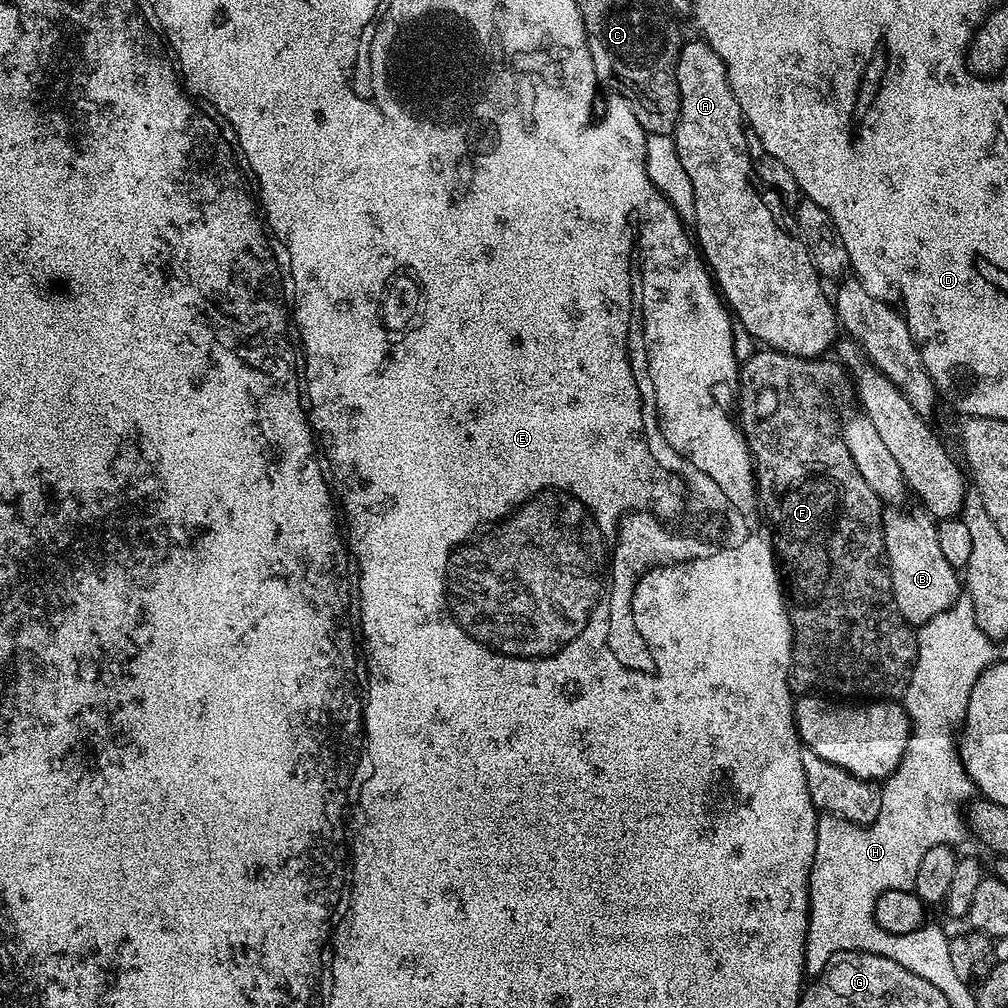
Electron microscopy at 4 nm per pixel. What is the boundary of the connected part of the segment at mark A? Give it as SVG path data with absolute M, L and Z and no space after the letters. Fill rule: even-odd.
M685 39L680 45L676 63L680 113L674 133L682 170L686 170L690 186L694 186L694 210L691 215L696 219L695 243L725 305L738 321L739 327L751 334L753 341L760 343L761 340L764 343L761 345L790 356L823 357L820 355L828 347L829 351L838 340L838 317L833 301L820 285L822 277L799 238L789 209L773 188L760 181L752 167L746 146L744 115L740 113L734 90L730 90L722 58L718 58L716 51L704 39L695 39Z

